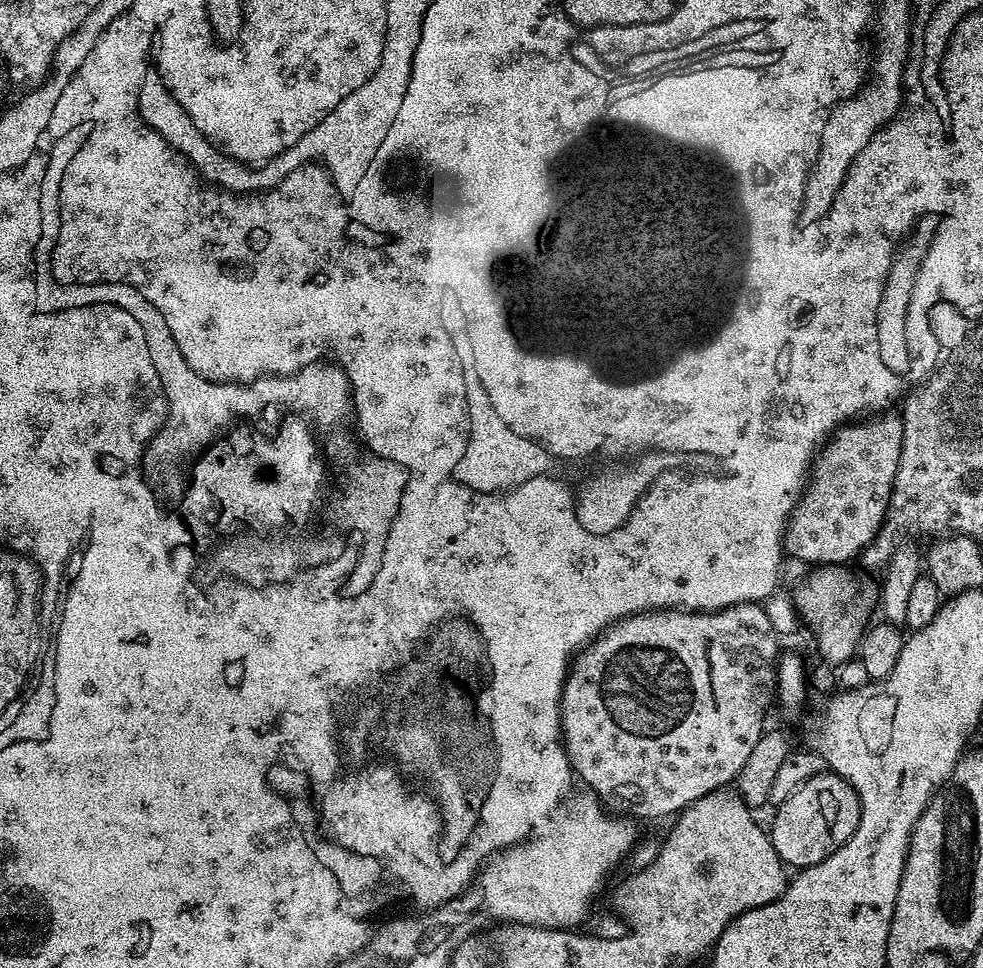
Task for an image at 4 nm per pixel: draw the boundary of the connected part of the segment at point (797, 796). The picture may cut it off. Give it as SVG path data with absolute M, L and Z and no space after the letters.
M825 770L798 786L798 790L794 790L794 794L790 794L790 798L786 798L775 811L776 817L770 827L774 850L778 850L785 865L799 870L822 862L854 834L860 825L860 795L847 780Z

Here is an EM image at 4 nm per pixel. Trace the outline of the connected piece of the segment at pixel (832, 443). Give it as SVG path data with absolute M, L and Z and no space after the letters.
M888 410L867 422L849 422L836 429L828 443L820 449L802 503L793 511L784 530L784 550L791 559L793 556L796 560L806 560L810 566L847 565L848 560L855 556L857 559L864 547L880 533L888 514L894 474L898 474L898 458L902 454L904 421L894 413Z

